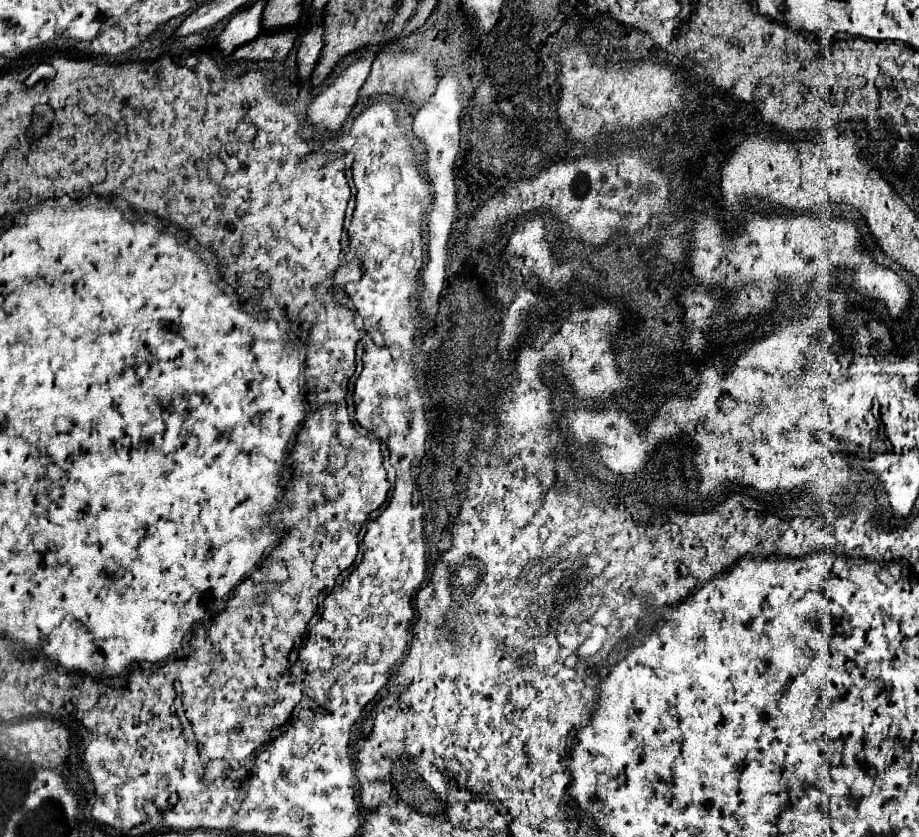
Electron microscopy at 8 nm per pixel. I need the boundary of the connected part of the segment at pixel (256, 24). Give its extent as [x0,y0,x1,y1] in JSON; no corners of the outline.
[218,2,264,56]

